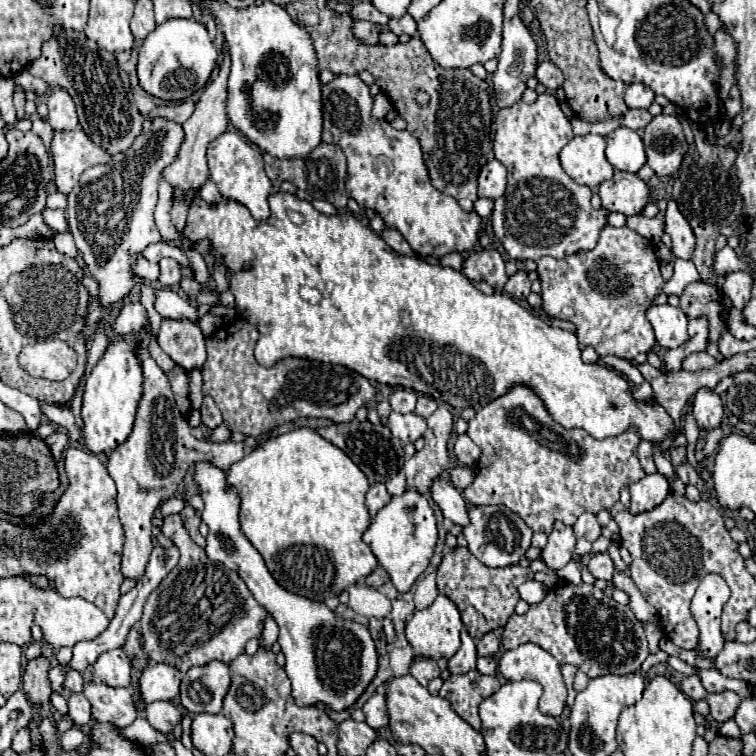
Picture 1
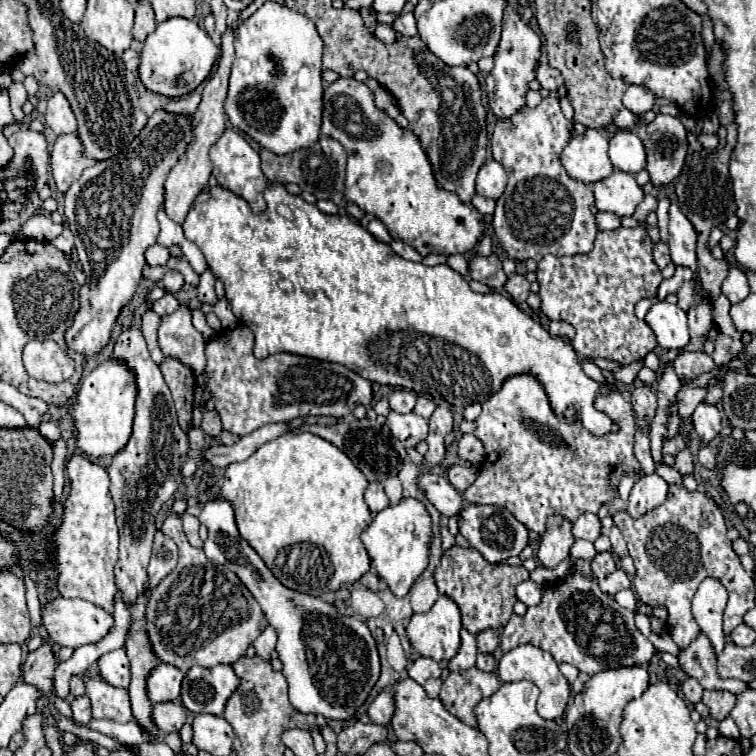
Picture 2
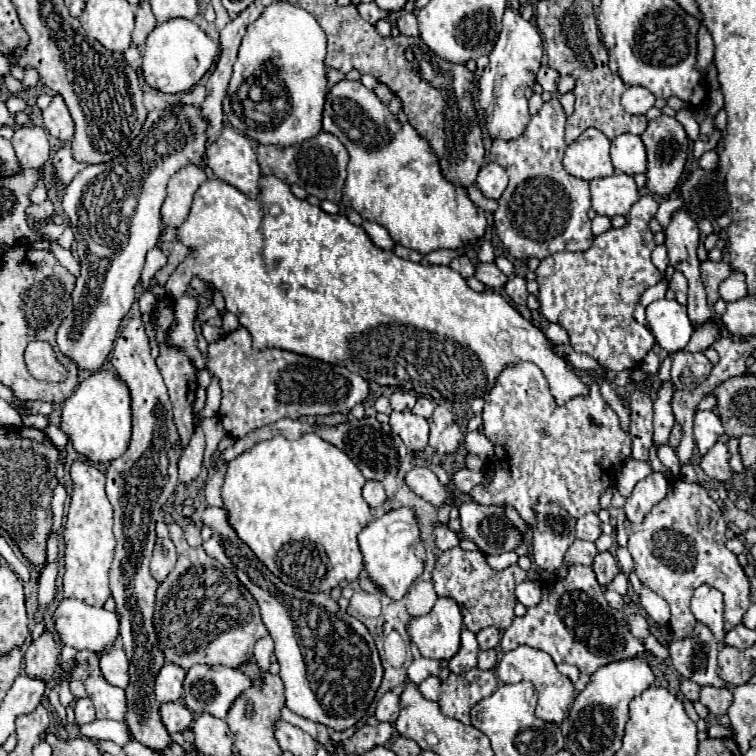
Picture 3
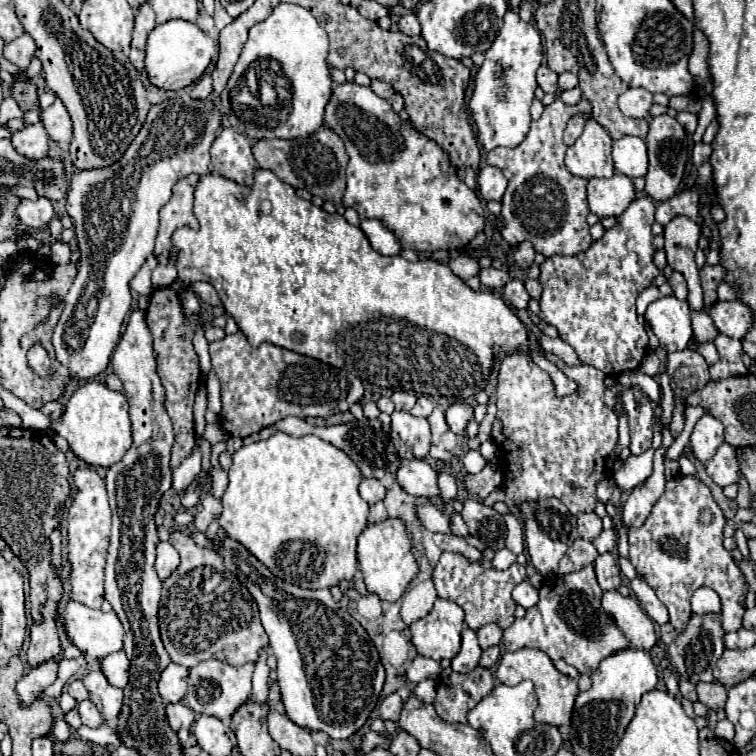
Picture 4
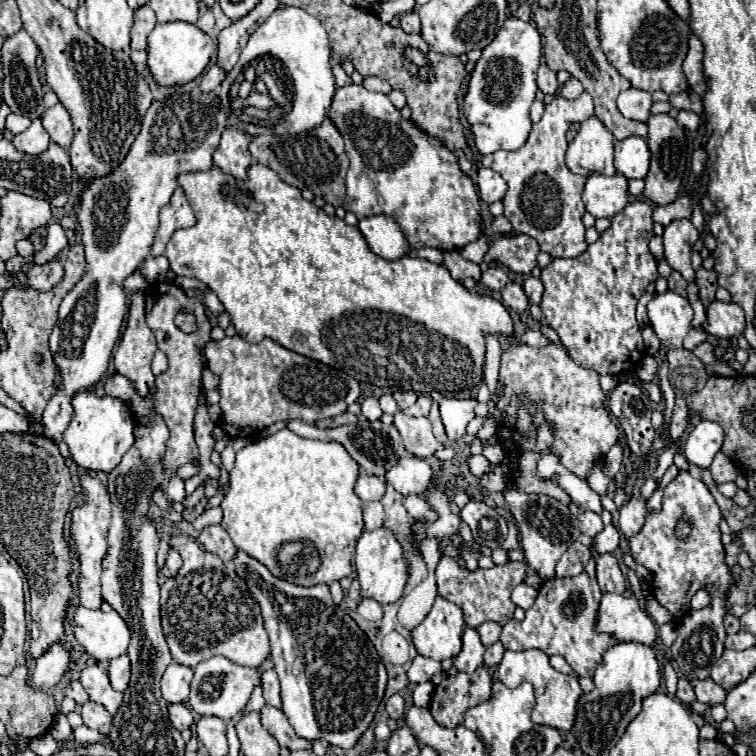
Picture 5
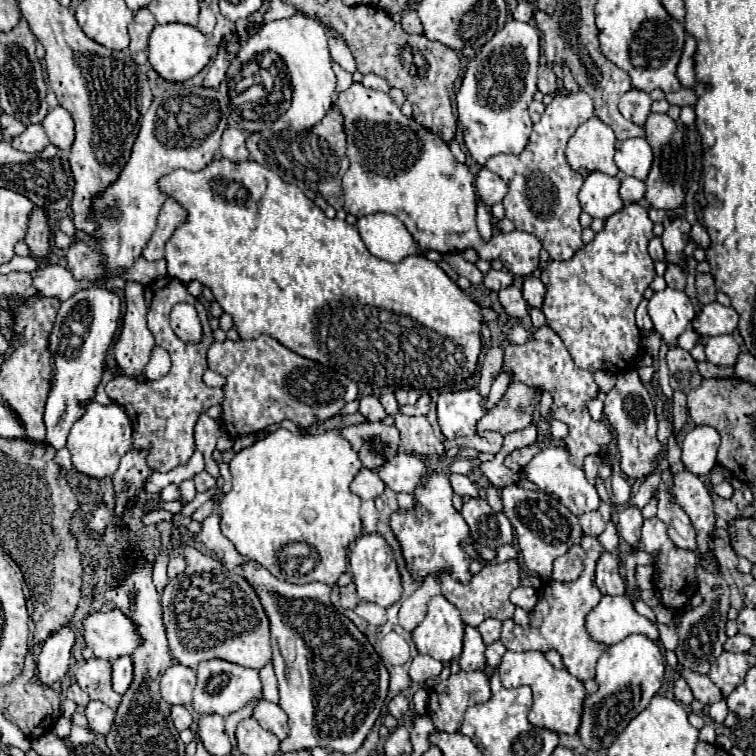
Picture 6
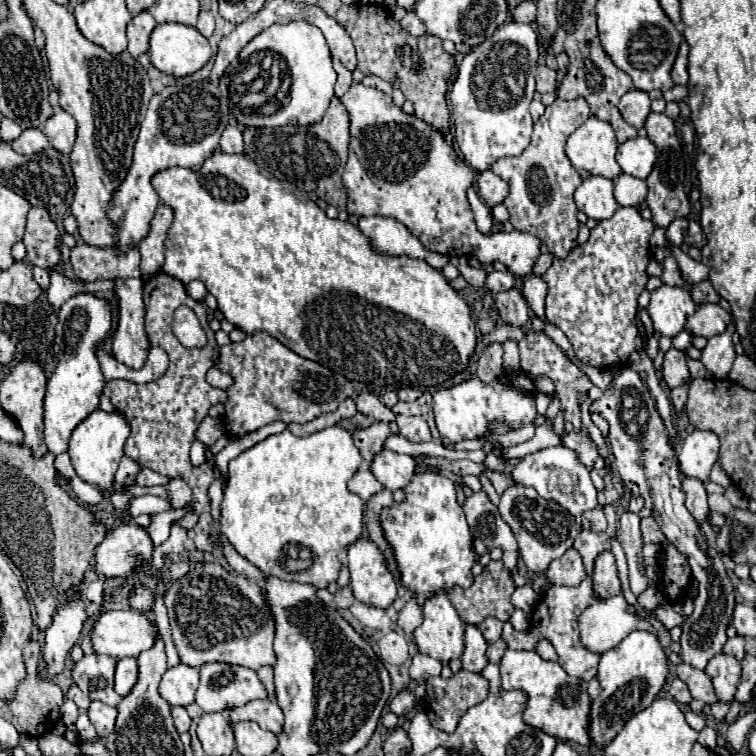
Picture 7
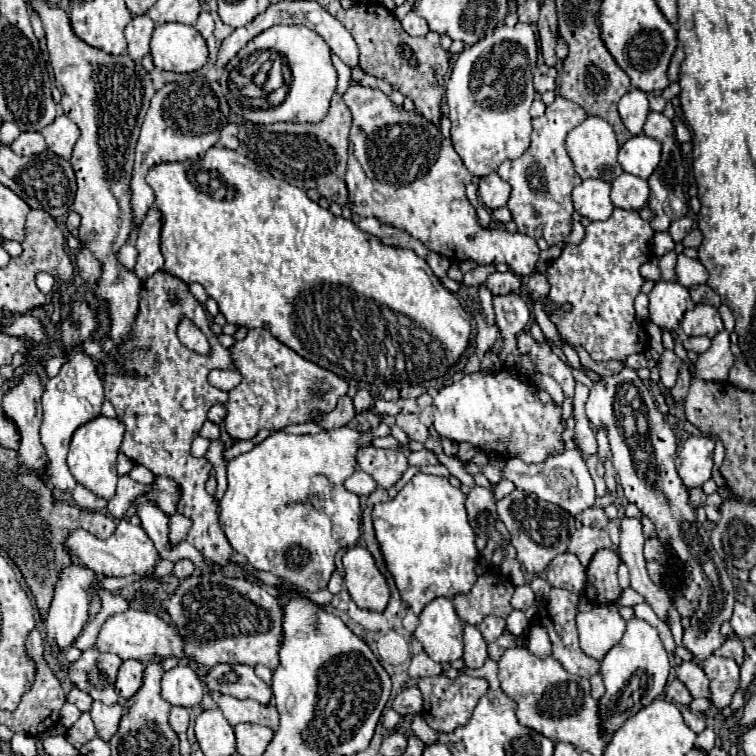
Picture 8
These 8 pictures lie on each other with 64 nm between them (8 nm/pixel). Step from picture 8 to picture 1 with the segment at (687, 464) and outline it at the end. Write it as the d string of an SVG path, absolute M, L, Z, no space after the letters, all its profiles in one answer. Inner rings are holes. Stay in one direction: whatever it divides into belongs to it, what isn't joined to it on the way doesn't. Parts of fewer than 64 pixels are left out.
M700 388L694 394L692 414L700 428L706 428L706 430L716 428L724 416L724 406L722 406L720 394L716 394L712 388Z

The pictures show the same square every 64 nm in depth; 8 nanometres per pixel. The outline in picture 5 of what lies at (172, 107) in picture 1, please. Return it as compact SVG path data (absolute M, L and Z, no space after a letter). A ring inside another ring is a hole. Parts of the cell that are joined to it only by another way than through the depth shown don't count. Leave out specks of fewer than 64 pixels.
M212 66L212 68L202 76L202 82L200 82L198 90L204 92L204 94L208 94L208 92L212 92L216 86L220 86L222 80L224 80L224 72L220 72L218 66Z

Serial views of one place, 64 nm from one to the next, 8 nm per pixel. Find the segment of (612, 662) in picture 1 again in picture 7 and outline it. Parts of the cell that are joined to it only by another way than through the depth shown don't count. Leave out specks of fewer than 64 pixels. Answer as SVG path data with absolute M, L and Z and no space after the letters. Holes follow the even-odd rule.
M550 586L544 592L540 604L532 612L532 622L530 622L528 632L514 632L514 626L510 622L504 622L502 640L508 644L510 650L534 650L540 640L548 640L558 652L558 664L570 676L576 676L588 682L596 676L596 664L600 660L600 654L588 650L580 642L578 618L594 602L598 602L598 596L594 594L592 586Z

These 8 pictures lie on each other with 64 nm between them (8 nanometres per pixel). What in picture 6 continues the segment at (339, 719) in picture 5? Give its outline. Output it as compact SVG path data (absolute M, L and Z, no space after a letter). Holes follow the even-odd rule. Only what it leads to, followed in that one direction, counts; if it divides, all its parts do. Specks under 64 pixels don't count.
M252 560L240 566L240 574L254 588L270 620L280 708L286 712L290 726L290 736L280 742L280 751L322 746L344 754L356 752L374 726L388 694L388 670L380 656L352 620L332 606L330 586L284 582Z

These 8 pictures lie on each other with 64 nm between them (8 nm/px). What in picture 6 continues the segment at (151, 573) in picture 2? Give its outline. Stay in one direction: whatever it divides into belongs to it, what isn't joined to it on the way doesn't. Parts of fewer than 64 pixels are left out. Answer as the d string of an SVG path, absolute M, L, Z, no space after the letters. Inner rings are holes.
M174 554L168 562L168 578L176 578L180 572L184 572L184 558Z

